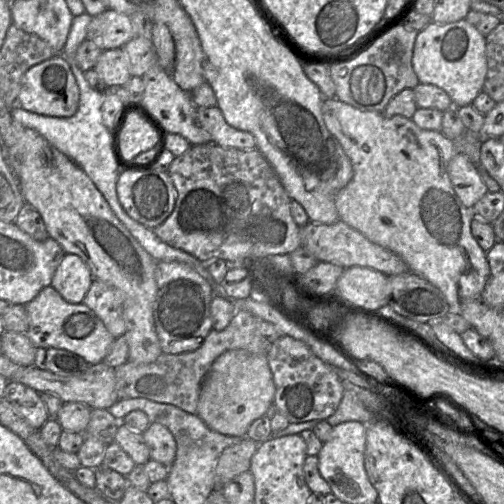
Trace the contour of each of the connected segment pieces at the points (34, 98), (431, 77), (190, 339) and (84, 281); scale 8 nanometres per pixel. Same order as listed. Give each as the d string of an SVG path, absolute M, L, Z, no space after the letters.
M55 55L29 68L21 78L21 88L17 97L17 105L26 111L52 116L71 117L79 106L80 92L76 79L66 59Z
M466 19L449 24L431 21L417 34L412 66L419 82L443 89L451 98L454 108L471 105L482 92L486 79L486 37Z
M184 279L175 280L159 288L153 305L153 318L156 334L164 354L181 354L199 348L212 328L210 304L212 294L207 294L201 286Z
M65 253L58 265L51 286L71 304L82 303L93 277L87 264L77 255Z

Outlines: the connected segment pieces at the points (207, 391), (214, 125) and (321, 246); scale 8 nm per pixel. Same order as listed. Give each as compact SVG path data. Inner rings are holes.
M244 349L221 354L206 374L198 401L198 416L212 430L227 436L245 437L250 425L273 404L275 384L267 354Z
M218 107L197 108L198 123L211 135L211 141L224 148L255 149L252 134L228 125Z
M341 220L329 225L309 222L300 227L300 240L301 246L307 249L318 262L329 262L342 268L353 266L372 268L386 276L409 272L408 266L398 255L371 242Z

